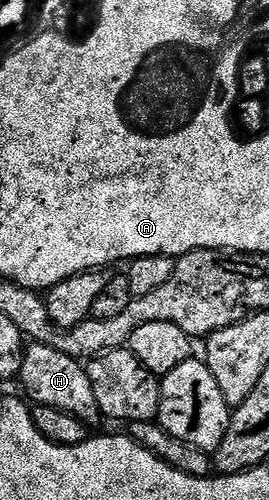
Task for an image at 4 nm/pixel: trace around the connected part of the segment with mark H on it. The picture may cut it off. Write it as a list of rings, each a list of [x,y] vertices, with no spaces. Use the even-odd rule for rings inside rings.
[[[32,342],[24,350],[18,382],[23,383],[27,390],[26,398],[32,404],[61,409],[65,413],[76,415],[82,423],[88,425],[100,422],[97,397],[93,393],[93,381],[89,381],[86,366],[80,360],[61,353],[50,343]]]

